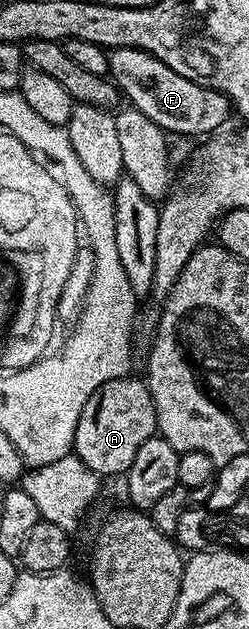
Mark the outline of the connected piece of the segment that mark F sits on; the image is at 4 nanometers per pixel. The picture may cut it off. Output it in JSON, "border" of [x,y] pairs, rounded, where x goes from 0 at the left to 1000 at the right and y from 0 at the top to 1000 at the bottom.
{"border":[[[466,75],[430,86],[426,95],[438,124],[498,153],[502,162],[687,216],[827,218],[912,200],[908,181],[928,181],[932,176],[912,151],[888,151],[819,135],[787,135],[787,129],[755,129],[755,122],[723,122],[707,110],[675,110],[659,97],[643,97],[602,83],[554,75]]]}

